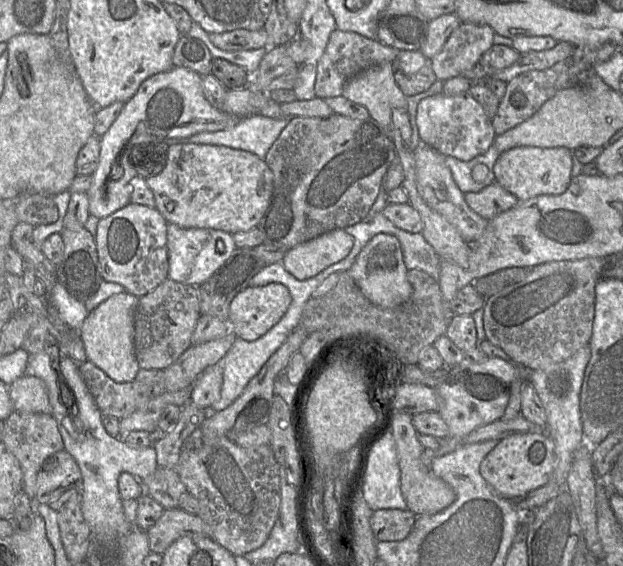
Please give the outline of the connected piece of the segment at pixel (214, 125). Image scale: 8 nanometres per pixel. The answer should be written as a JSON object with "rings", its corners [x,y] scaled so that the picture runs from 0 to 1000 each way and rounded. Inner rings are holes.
{"rings":[[[278,118],[271,125],[252,129],[236,138],[223,152],[217,168],[205,180],[201,182],[199,193],[196,194],[188,212],[180,219],[175,230],[164,242],[161,242],[162,261],[161,261],[159,290],[154,302],[148,309],[148,314],[149,314],[148,327],[144,334],[138,339],[143,352],[144,380],[149,380],[159,387],[164,387],[185,376],[186,373],[196,369],[197,366],[210,359],[210,341],[213,334],[210,327],[210,318],[215,313],[222,311],[220,299],[218,299],[220,290],[249,288],[249,277],[250,277],[250,272],[254,272],[252,267],[255,267],[255,256],[252,254],[258,254],[268,247],[279,246],[279,244],[302,244],[324,233],[347,233],[347,231],[355,231],[360,228],[368,228],[374,224],[376,221],[379,221],[382,214],[388,208],[392,207],[379,207],[342,189],[334,180],[334,177],[331,175],[327,168],[327,159],[324,152],[324,134],[307,122],[295,120],[295,118]]]}

